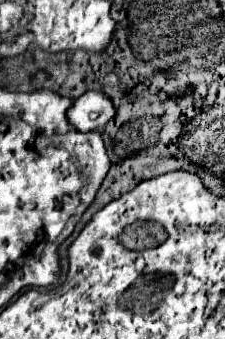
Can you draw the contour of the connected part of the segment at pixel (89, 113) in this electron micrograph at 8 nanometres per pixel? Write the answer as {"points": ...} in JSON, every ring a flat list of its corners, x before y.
{"points":[[89,90,81,98,77,98,75,104,67,112,69,122,77,130,83,130,83,132,103,128,113,116,115,116,115,106,111,98,95,90]]}

